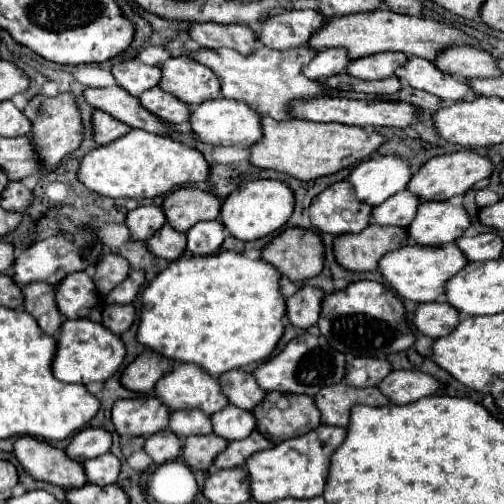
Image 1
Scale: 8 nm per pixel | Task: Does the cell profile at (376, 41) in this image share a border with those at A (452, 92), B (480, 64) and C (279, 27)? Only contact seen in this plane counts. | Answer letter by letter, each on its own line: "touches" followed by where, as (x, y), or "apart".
A: touches (422, 57)
B: touches (454, 46)
C: touches (316, 31)

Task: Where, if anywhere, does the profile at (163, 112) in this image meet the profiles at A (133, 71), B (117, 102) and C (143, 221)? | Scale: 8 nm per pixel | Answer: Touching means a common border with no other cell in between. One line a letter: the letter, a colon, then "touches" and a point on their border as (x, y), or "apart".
A: touches (147, 90)
B: touches (152, 112)
C: apart

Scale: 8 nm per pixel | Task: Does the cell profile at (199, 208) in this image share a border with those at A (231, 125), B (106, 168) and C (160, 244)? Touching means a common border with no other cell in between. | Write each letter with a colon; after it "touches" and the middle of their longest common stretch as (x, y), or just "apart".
A: apart
B: touches (174, 189)
C: touches (174, 228)

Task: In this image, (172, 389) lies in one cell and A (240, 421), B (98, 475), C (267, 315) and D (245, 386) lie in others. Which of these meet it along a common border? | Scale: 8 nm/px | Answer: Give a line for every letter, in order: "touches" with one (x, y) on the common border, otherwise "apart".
A: touches (220, 410)
B: apart
C: touches (200, 367)
D: touches (222, 392)

